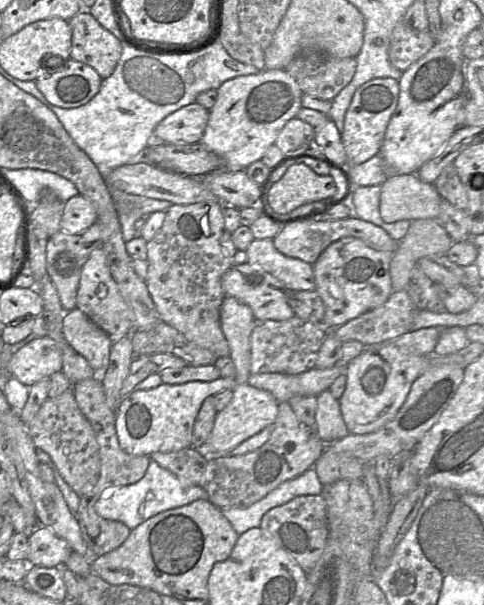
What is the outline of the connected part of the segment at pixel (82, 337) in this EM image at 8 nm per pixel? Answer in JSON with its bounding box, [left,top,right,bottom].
[62,307,113,373]

